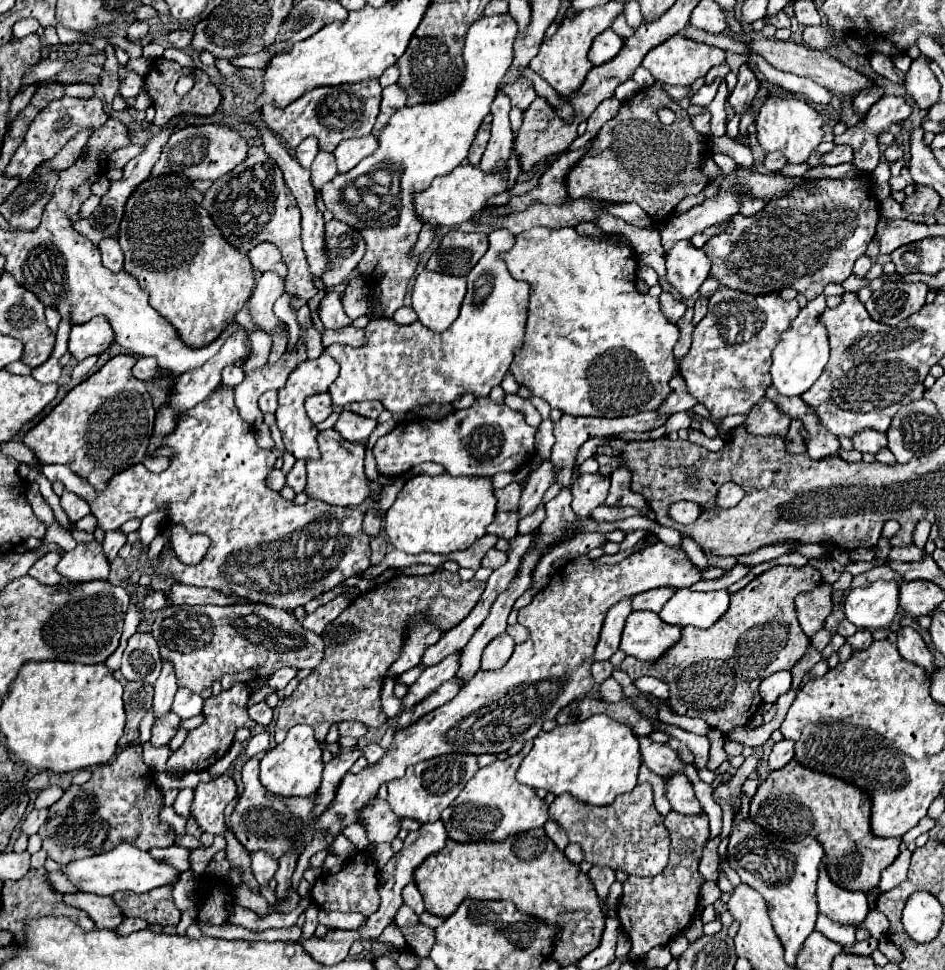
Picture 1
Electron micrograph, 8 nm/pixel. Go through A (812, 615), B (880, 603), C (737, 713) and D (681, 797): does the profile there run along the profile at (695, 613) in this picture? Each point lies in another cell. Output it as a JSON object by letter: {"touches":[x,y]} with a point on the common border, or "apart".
{"A":"apart","B":"apart","C":{"touches":[714,623]},"D":"apart"}

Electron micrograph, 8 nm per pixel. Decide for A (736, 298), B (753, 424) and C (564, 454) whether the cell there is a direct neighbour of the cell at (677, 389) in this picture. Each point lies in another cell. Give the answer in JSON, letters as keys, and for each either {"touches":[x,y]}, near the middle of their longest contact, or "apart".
{"A":{"touches":[693,396]},"B":"apart","C":{"touches":[661,413]}}

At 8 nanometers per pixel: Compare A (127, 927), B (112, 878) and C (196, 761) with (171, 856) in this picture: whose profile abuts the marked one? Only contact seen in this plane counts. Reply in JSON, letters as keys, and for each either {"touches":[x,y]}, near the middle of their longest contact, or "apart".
{"A":"apart","B":{"touches":[163,861]},"C":"apart"}

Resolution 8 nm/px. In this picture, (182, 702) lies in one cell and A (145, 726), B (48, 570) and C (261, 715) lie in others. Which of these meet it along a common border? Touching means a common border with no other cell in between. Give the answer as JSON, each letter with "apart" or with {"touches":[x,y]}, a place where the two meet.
{"A":"apart","B":"apart","C":"apart"}

